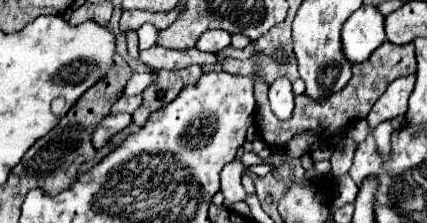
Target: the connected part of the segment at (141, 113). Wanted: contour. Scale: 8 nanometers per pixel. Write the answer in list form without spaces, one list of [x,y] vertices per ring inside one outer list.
[[[192,65],[180,71],[156,71],[156,79],[142,93],[142,105],[132,113],[134,123],[138,127],[144,125],[152,111],[158,111],[160,107],[168,105],[182,91],[184,85],[194,83],[200,75],[200,65]]]

